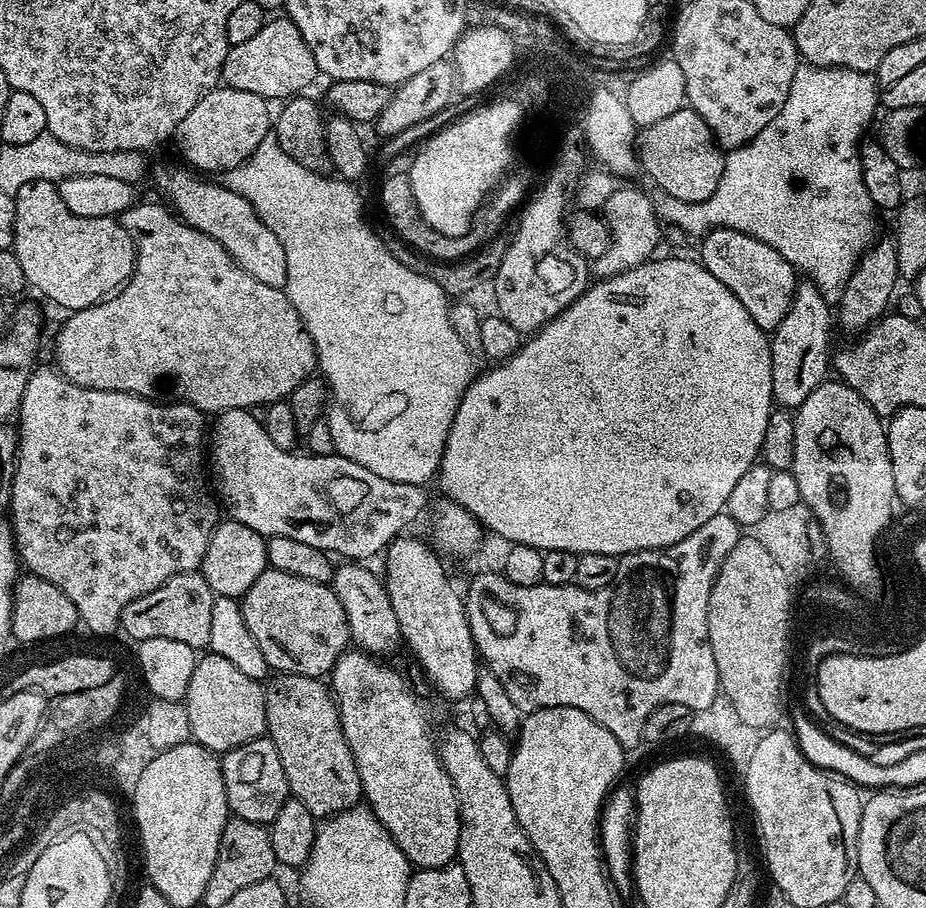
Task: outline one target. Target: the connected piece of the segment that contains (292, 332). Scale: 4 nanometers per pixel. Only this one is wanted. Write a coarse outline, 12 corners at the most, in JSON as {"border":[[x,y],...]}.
{"border":[[171,207],[118,217],[124,287],[71,313],[71,384],[204,414],[317,371],[287,291]]}

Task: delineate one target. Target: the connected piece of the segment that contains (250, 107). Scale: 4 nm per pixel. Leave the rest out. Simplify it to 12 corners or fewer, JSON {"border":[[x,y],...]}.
{"border":[[217,86],[178,122],[200,174],[228,173],[270,136],[269,101]]}

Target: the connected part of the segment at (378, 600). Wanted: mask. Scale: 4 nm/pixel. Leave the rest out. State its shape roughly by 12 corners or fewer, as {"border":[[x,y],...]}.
{"border":[[344,562],[334,590],[351,643],[387,657],[402,644],[394,602],[377,573]]}

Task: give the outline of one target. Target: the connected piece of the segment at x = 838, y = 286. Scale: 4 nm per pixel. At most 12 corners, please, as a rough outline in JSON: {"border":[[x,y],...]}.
{"border":[[801,63],[697,234],[774,246],[828,298],[872,247],[860,149],[875,75]]}

